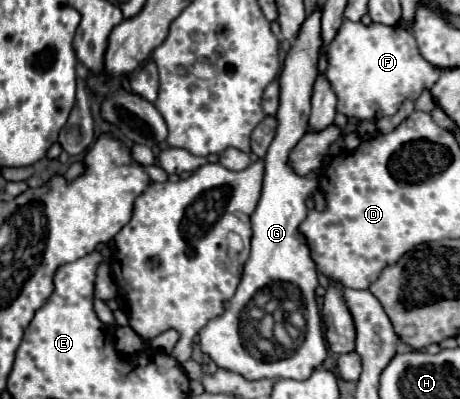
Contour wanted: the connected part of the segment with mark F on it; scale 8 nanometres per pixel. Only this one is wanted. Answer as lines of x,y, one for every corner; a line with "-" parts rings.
344,19
326,55
326,79
338,97
338,111
356,119
394,115
404,99
416,99
424,89
430,89
440,75
436,67
420,57
412,33
402,27
364,25

